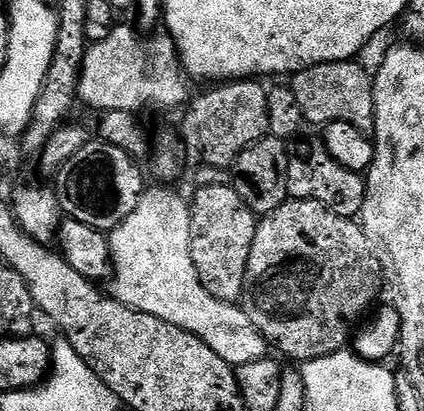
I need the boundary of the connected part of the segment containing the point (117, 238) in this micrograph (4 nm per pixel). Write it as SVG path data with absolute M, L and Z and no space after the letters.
M171 187L144 188L141 199L137 203L137 211L125 219L116 229L109 234L111 242L111 268L113 276L110 278L110 296L116 301L125 303L142 313L157 315L157 319L165 319L165 323L173 323L173 327L181 327L197 339L201 339L225 363L232 367L238 367L245 363L253 363L257 359L268 356L269 346L267 340L259 334L257 327L249 319L249 315L243 312L238 304L222 301L209 291L201 283L197 275L197 267L193 263L193 251L191 250L191 206L183 200L182 192Z

